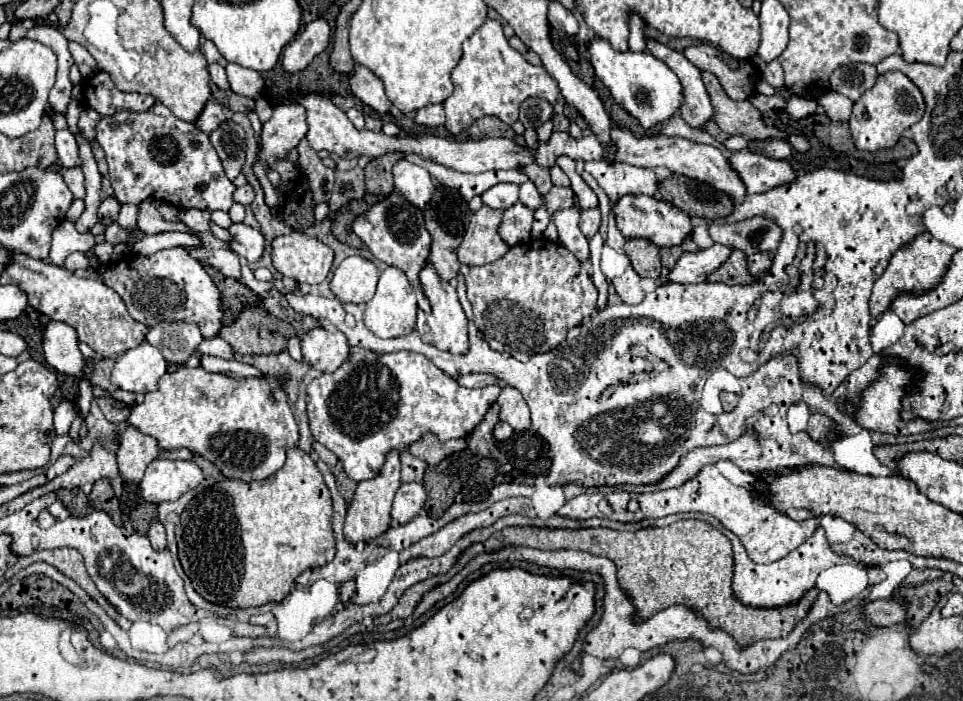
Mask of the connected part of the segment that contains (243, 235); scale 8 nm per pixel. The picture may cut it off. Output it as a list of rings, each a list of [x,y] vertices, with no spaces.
[[[232,224],[230,228],[230,234],[232,234],[232,242],[230,242],[230,248],[246,258],[248,262],[258,262],[264,254],[264,236],[260,230],[252,228],[252,226],[246,226],[246,224]]]

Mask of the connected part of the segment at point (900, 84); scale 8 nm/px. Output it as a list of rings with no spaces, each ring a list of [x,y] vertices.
[[[902,72],[882,74],[878,76],[876,86],[866,90],[862,98],[854,104],[854,112],[850,118],[850,132],[854,144],[858,150],[868,150],[868,152],[892,148],[900,140],[902,132],[912,124],[916,124],[924,112],[926,112],[926,102],[922,98],[922,92],[908,76],[904,76]]]

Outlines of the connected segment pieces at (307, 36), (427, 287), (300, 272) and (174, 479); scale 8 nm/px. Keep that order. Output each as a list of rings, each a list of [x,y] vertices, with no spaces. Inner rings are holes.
[[[316,18],[306,24],[304,32],[298,34],[282,54],[282,66],[289,73],[296,73],[310,64],[310,61],[324,52],[330,44],[330,26],[324,18]]]
[[[426,264],[426,268],[420,272],[420,282],[422,282],[424,294],[430,300],[430,306],[432,306],[432,312],[417,312],[416,329],[421,339],[426,344],[436,346],[438,350],[446,350],[446,352],[452,352],[452,354],[466,354],[468,346],[470,346],[468,344],[468,320],[466,320],[464,310],[458,302],[456,288],[450,282],[442,280],[436,274],[436,270],[432,268],[432,264]]]
[[[300,232],[274,238],[272,248],[276,270],[288,278],[294,278],[296,282],[306,284],[320,284],[326,280],[334,260],[332,248]]]
[[[156,458],[148,464],[140,482],[140,492],[146,502],[168,502],[178,500],[184,492],[196,488],[204,480],[202,470],[196,462]]]

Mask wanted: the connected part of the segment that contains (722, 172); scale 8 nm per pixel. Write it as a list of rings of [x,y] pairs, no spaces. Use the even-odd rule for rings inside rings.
[[[612,128],[612,140],[616,142],[616,162],[646,166],[646,168],[664,166],[674,174],[682,174],[682,176],[694,178],[698,182],[712,184],[716,190],[730,194],[736,204],[740,204],[746,196],[744,182],[740,182],[740,176],[736,174],[736,170],[732,170],[732,164],[728,162],[728,158],[714,146],[696,144],[696,142],[690,142],[684,138],[668,138],[668,136],[636,138],[632,132],[622,130],[622,128]]]

